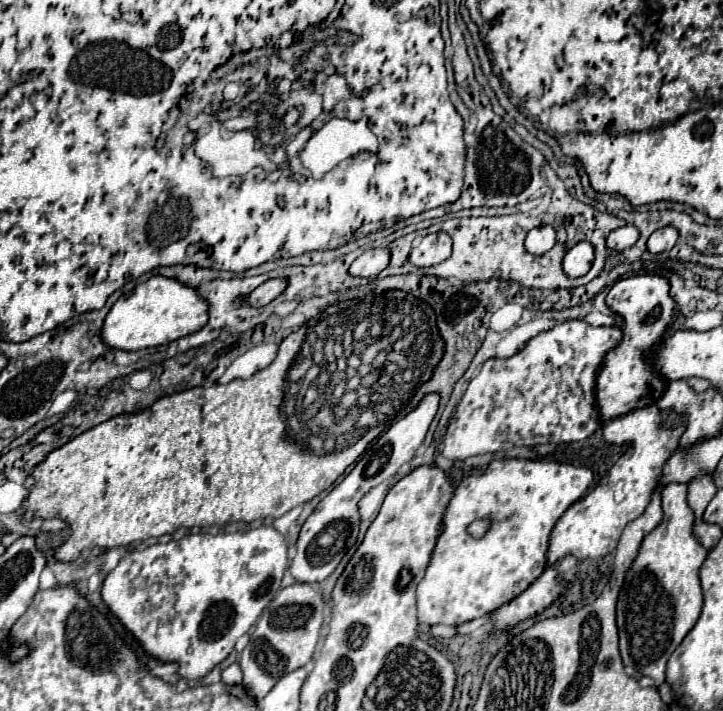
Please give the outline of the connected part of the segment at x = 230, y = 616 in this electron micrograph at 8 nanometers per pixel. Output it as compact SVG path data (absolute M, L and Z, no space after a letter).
M260 525L248 533L192 533L178 541L154 543L142 551L128 553L106 577L102 601L148 655L166 663L176 663L180 679L198 681L228 657L236 641L254 625L262 609L268 605L268 599L274 599L280 591L286 561L288 553L284 535L270 525Z

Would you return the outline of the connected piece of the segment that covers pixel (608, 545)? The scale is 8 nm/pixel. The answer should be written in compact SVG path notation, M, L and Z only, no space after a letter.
M656 405L634 409L618 419L612 419L602 429L604 439L608 443L626 443L630 447L608 471L608 481L586 493L576 503L572 503L566 509L566 513L556 521L550 535L550 547L546 553L550 565L560 561L568 553L580 557L580 561L598 559L612 553L624 527L636 517L640 517L648 507L648 501L652 499L652 493L660 481L666 457L674 453L674 443L678 443L678 437L684 431L684 427L664 431L660 423L660 411Z

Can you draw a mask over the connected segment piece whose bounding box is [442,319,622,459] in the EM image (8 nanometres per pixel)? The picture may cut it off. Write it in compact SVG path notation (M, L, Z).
M580 319L556 323L550 331L534 335L516 355L508 359L488 359L480 373L470 381L460 399L444 441L442 457L466 459L472 455L494 453L510 447L528 447L538 443L568 443L582 441L600 427L598 411L594 407L594 383L604 355L622 341L620 327L592 327Z

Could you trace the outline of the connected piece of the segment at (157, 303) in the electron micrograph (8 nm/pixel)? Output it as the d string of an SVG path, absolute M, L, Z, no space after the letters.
M154 275L148 281L136 285L136 289L130 295L122 295L114 307L110 309L110 313L104 319L104 327L102 327L102 341L114 349L124 349L124 351L138 351L138 349L146 349L146 347L156 347L156 345L166 345L168 341L176 341L180 337L186 337L188 333L196 333L200 331L204 325L208 323L208 301L204 301L204 297L200 297L200 293L196 293L194 287L188 287L184 283L180 283L178 279L170 279L170 277L162 277L162 275Z

